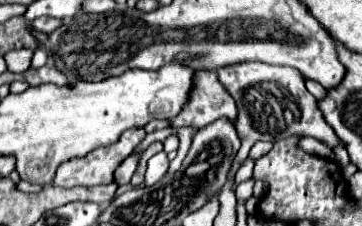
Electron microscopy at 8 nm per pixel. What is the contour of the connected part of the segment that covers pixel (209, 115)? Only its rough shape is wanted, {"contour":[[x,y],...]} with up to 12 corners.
{"contour":[[198,73],[190,105],[172,127],[236,123],[236,103],[216,73]]}

